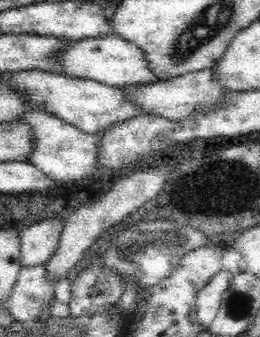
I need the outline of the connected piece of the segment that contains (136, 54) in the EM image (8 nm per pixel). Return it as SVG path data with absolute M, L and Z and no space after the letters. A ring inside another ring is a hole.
M117 35L69 41L68 48L60 54L60 72L70 78L88 79L115 87L148 85L165 79L149 69L142 50Z

